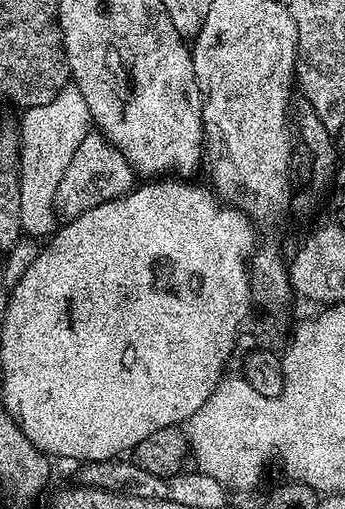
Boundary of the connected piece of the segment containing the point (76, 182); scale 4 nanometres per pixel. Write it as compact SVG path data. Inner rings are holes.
M87 134L84 142L80 142L76 154L72 154L72 162L68 170L64 170L60 186L56 186L54 211L63 221L75 220L80 214L104 202L126 195L135 184L136 174L120 150L116 150L116 146L101 134Z

